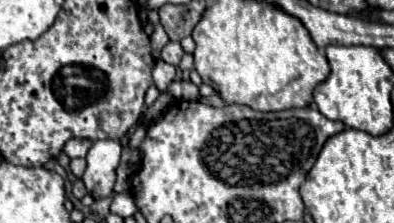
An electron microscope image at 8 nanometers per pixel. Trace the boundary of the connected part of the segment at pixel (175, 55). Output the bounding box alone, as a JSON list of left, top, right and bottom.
[161,41,185,65]

